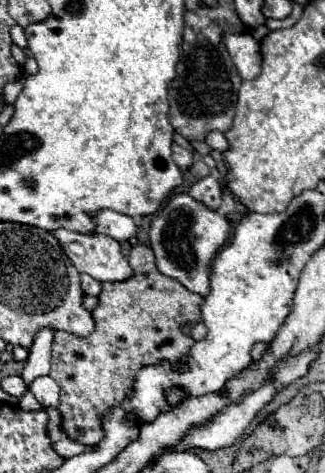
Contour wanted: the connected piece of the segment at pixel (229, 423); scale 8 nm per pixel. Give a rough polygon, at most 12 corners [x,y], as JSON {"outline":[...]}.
{"outline":[[269,381],[169,449],[231,445],[275,395]]}

